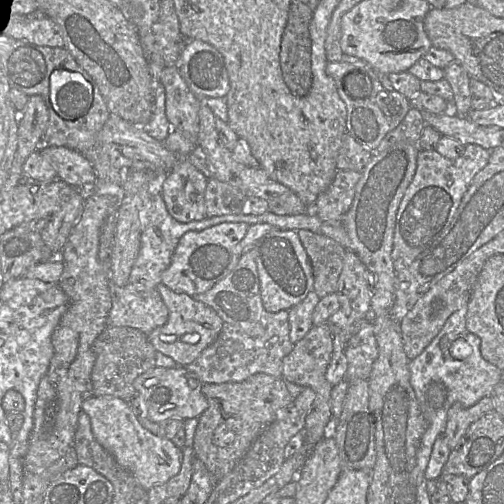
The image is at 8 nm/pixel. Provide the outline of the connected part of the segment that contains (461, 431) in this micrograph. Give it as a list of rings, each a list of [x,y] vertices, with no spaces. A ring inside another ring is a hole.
[[[485,397],[471,407],[464,407],[459,403],[453,404],[447,416],[444,438],[447,446],[454,450],[466,434],[470,426],[484,415],[495,412],[490,397]]]

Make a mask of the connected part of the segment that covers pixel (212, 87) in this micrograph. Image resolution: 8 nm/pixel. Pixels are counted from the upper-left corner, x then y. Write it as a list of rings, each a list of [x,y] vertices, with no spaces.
[[[187,40],[176,67],[198,98],[225,97],[230,81],[221,53],[202,40]]]

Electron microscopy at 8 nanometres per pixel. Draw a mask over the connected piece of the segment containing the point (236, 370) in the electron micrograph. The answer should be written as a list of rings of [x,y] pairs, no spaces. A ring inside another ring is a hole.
[[[257,249],[243,253],[234,269],[212,288],[192,296],[213,308],[223,325],[215,341],[206,347],[186,369],[202,383],[222,384],[245,381],[252,375],[264,373],[282,377],[282,360],[293,349],[290,341],[288,311],[267,312],[262,304],[257,271]]]

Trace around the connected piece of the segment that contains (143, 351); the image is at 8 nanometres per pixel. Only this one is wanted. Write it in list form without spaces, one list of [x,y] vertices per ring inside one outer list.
[[[119,326],[106,327],[93,344],[96,361],[91,379],[93,396],[114,396],[129,402],[133,412],[139,418],[145,418],[147,409],[142,398],[133,386],[134,380],[141,374],[153,369],[157,351],[147,335],[138,329]]]

